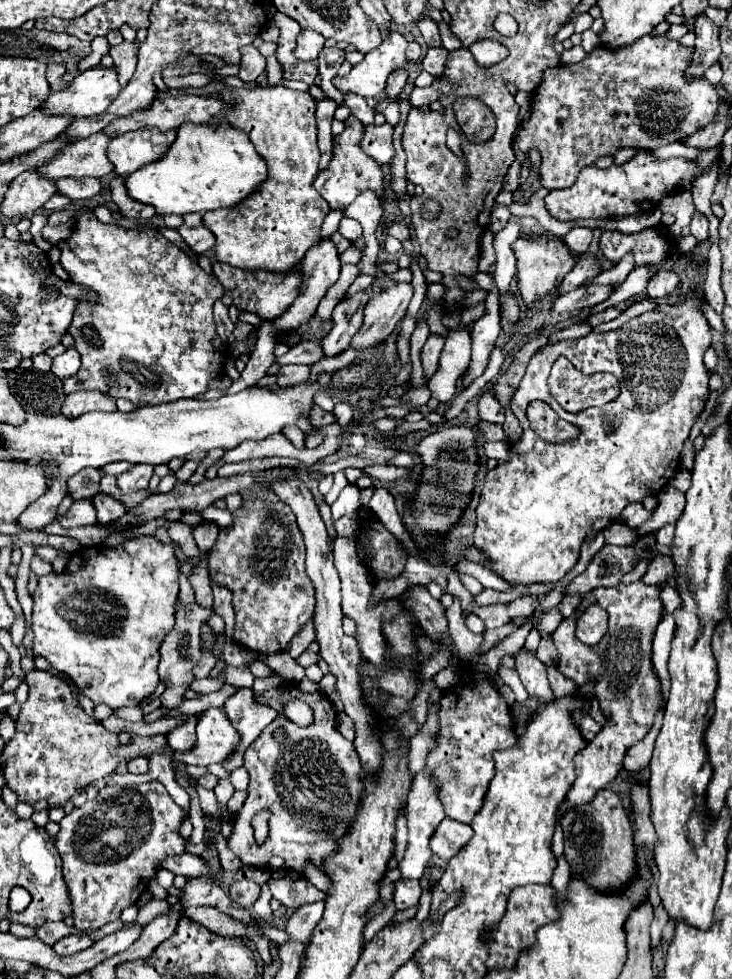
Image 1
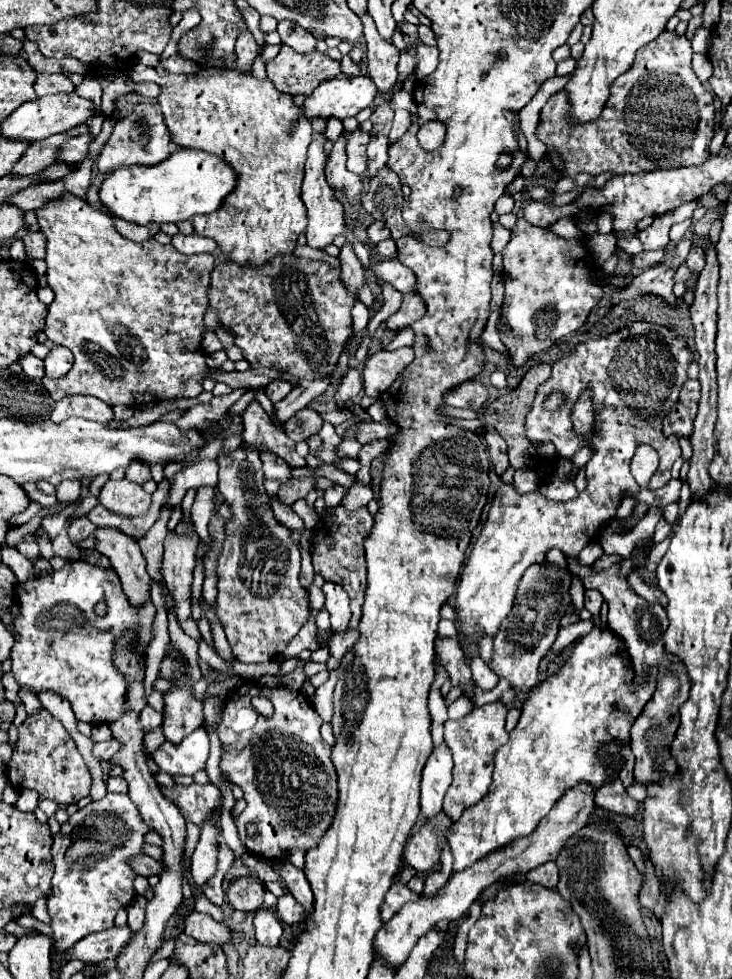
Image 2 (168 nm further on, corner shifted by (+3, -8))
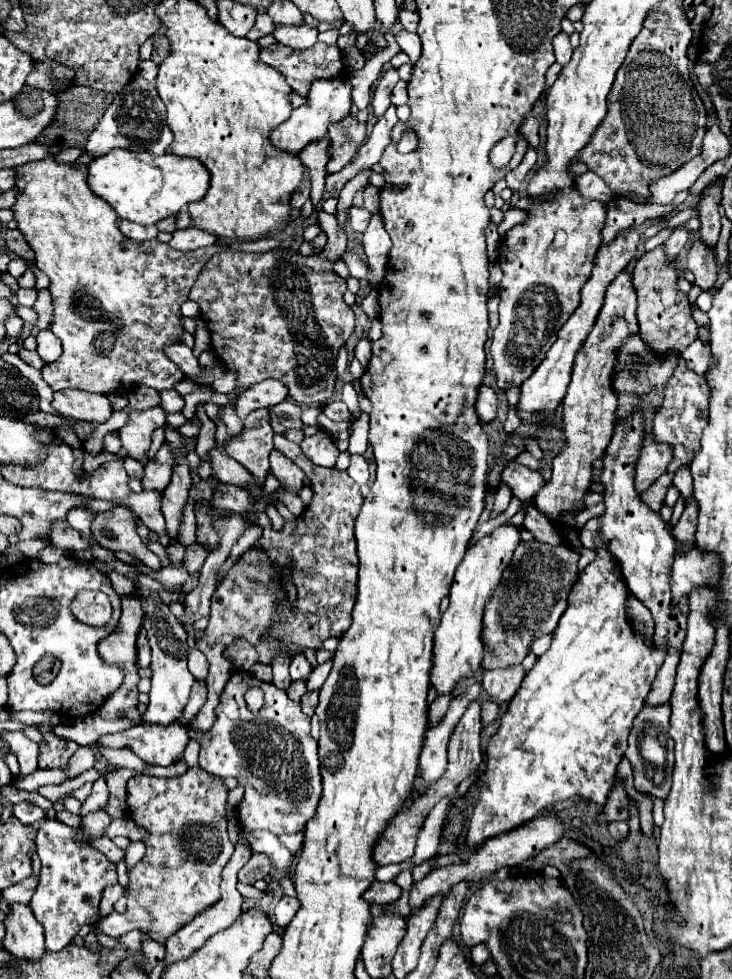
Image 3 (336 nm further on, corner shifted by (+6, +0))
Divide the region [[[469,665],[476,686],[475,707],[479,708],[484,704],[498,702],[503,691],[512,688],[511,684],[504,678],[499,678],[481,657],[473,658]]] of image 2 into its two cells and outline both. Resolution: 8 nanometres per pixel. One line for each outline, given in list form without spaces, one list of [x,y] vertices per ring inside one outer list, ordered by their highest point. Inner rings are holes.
[[[481,657],[473,658],[469,665],[476,687],[480,688],[482,691],[491,691],[496,688],[496,684],[499,682],[499,676],[488,667]]]
[[[499,678],[499,682],[496,685],[496,688],[491,691],[482,691],[480,688],[476,687],[476,690],[474,690],[474,706],[479,708],[480,706],[484,706],[484,704],[498,702],[503,691],[512,688],[511,684],[507,682],[507,680],[504,680],[504,678]]]

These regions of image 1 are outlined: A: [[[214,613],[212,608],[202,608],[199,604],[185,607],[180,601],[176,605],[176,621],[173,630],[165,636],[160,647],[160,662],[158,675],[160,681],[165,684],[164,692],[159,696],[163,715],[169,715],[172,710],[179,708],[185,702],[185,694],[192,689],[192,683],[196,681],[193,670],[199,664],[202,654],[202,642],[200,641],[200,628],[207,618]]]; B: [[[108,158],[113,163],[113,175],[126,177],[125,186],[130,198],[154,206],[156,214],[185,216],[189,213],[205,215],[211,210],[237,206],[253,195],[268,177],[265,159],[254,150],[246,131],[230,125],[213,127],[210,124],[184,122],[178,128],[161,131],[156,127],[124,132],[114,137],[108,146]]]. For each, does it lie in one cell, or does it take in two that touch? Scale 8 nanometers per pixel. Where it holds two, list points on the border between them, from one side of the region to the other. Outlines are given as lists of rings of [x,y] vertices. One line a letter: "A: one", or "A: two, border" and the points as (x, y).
A: one
B: two, border (176, 129), (175, 138), (165, 153), (154, 162), (143, 165), (125, 176)

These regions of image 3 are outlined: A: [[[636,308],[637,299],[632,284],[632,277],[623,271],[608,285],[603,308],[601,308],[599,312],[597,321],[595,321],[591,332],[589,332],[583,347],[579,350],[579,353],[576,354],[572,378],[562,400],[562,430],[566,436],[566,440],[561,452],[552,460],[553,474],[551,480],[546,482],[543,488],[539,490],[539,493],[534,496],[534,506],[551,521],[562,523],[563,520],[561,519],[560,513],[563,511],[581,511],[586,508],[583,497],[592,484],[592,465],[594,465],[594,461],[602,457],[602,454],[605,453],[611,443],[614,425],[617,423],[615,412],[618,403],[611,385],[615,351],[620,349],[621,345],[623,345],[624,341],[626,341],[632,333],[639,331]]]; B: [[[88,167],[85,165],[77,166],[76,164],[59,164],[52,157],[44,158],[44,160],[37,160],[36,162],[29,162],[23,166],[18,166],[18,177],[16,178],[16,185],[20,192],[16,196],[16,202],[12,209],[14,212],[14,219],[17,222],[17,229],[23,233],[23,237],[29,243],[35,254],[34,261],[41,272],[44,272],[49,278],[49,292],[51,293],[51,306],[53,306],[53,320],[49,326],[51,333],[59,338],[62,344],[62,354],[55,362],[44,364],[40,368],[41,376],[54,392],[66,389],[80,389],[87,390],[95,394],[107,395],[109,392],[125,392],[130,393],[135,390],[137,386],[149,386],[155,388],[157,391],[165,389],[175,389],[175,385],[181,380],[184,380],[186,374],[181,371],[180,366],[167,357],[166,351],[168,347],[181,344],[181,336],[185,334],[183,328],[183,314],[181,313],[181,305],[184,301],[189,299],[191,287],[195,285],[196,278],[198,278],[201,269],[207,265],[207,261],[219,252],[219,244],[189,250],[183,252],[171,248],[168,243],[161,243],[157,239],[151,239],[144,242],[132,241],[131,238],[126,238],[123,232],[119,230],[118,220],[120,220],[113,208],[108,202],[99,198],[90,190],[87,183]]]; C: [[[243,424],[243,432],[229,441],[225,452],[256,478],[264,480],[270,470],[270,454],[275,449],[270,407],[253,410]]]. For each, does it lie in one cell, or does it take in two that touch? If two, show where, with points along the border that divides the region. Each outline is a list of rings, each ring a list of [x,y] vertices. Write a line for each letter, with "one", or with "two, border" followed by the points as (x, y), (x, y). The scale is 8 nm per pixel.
A: one
B: one
C: one

